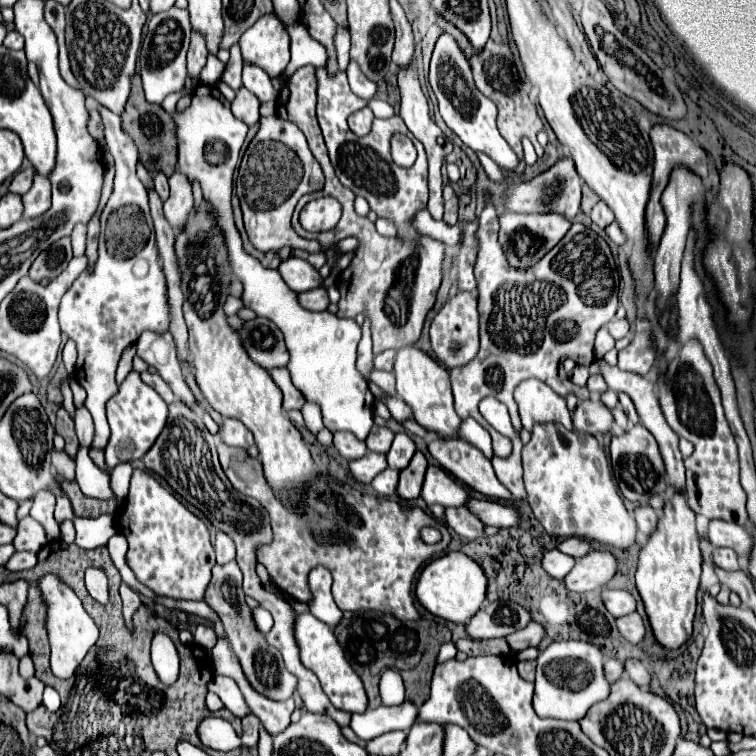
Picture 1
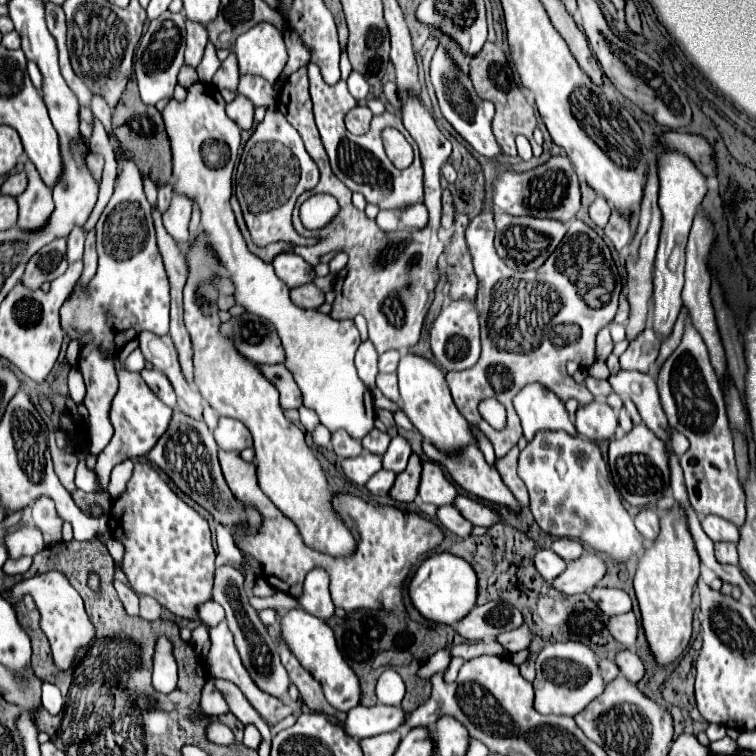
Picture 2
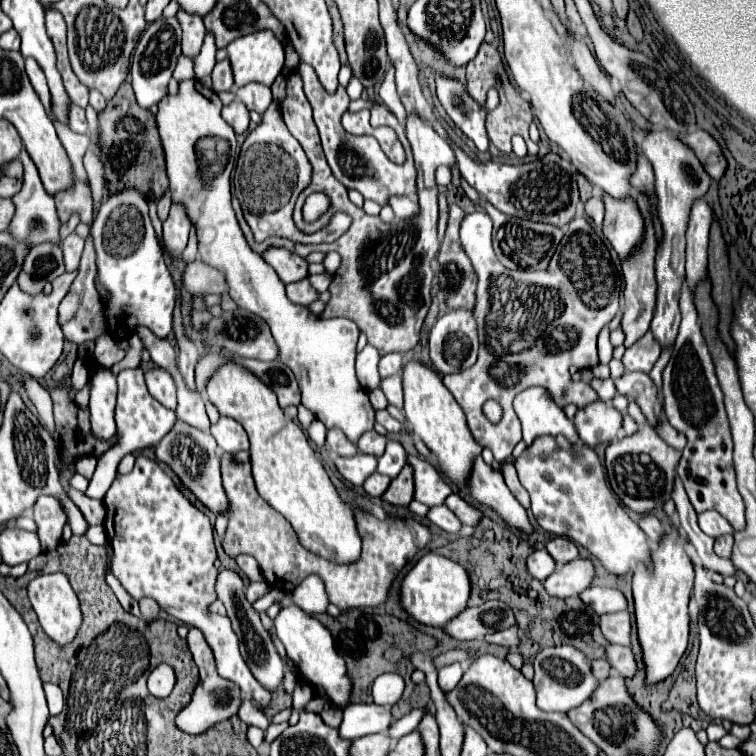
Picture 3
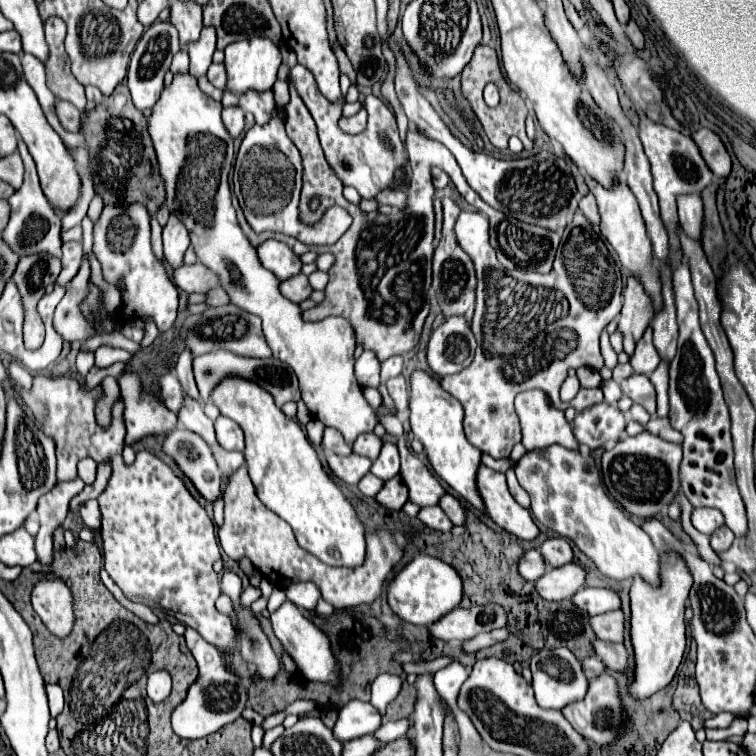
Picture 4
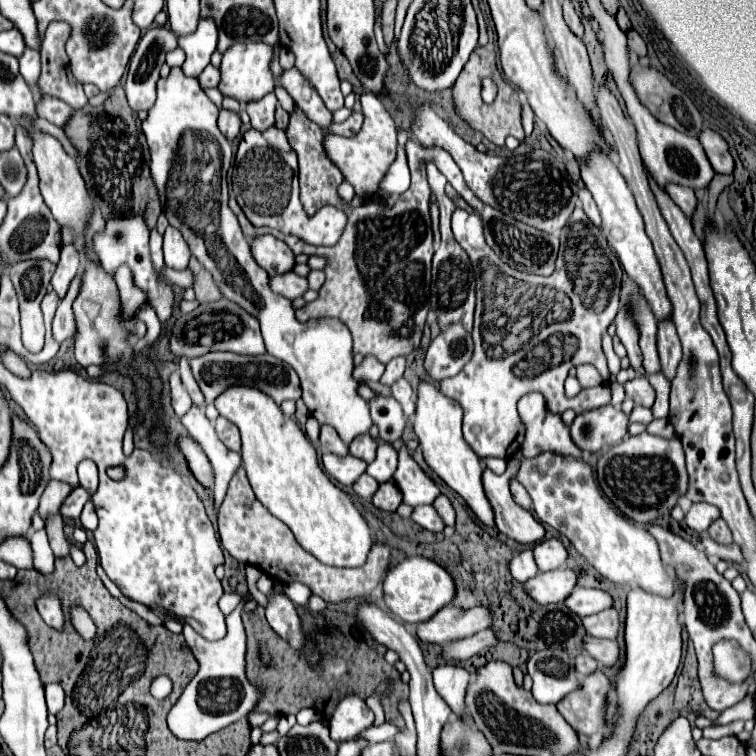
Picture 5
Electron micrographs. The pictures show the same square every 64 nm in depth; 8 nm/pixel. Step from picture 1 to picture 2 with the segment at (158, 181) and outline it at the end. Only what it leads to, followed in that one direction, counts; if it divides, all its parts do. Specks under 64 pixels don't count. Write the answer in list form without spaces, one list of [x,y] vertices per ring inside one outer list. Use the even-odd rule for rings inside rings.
[[[160,184],[160,188],[158,188],[158,208],[160,208],[160,212],[164,212],[168,208],[170,198],[172,198],[172,186]]]

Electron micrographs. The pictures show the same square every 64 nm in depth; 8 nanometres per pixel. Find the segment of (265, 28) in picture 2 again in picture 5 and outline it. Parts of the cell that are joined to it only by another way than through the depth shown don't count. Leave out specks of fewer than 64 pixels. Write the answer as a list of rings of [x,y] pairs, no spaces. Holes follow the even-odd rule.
[[[248,42],[248,44],[234,44],[232,48],[228,48],[224,52],[222,64],[220,64],[220,72],[222,72],[222,80],[220,80],[220,92],[224,96],[232,96],[240,102],[250,102],[250,100],[258,100],[264,94],[272,92],[276,86],[276,76],[270,70],[270,64],[274,60],[274,48],[264,44],[264,42]]]

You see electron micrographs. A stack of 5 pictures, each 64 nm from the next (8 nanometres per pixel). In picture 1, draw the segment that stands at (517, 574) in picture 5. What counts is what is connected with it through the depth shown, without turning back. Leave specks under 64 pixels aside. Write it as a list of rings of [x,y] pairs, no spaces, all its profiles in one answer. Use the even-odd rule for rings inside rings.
[[[548,550],[542,558],[544,570],[554,578],[564,578],[576,564],[576,558],[560,552],[560,550]]]

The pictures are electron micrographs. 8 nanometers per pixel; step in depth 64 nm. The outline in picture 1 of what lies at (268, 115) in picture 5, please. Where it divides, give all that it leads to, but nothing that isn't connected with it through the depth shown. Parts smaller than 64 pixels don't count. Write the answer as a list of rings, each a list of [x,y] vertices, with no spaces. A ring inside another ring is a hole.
[[[250,62],[244,64],[242,84],[250,92],[254,92],[258,96],[258,100],[262,100],[262,102],[278,98],[278,92],[270,84],[270,76],[260,66],[256,66],[256,64],[250,64]]]

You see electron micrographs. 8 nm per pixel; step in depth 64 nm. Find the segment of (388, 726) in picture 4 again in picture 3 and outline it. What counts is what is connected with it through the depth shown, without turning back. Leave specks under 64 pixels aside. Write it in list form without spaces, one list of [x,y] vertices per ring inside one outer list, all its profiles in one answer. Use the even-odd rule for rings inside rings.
[[[424,706],[424,708],[412,710],[412,712],[406,714],[404,718],[396,720],[396,722],[392,724],[392,728],[388,728],[388,736],[392,736],[394,740],[398,740],[398,738],[410,734],[412,730],[418,728],[418,724],[420,724],[420,720],[424,718],[424,714],[434,714],[434,706]]]

